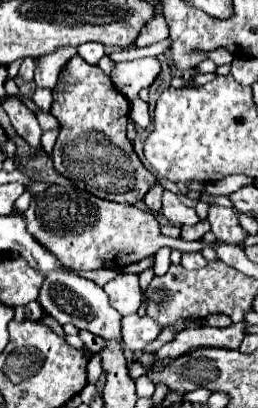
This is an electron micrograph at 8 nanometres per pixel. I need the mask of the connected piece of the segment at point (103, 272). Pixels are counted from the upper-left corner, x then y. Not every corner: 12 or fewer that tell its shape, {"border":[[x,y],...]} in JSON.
{"border":[[100,268],[95,271],[79,271],[69,269],[82,274],[90,280],[100,282],[104,286],[115,278],[120,270],[116,268]]}

